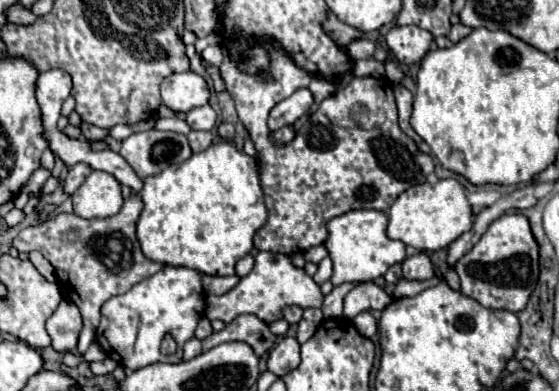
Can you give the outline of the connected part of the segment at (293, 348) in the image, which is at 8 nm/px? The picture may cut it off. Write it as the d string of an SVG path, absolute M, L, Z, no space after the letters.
M284 337L280 343L268 351L268 371L276 375L286 375L300 365L300 343L296 337Z

